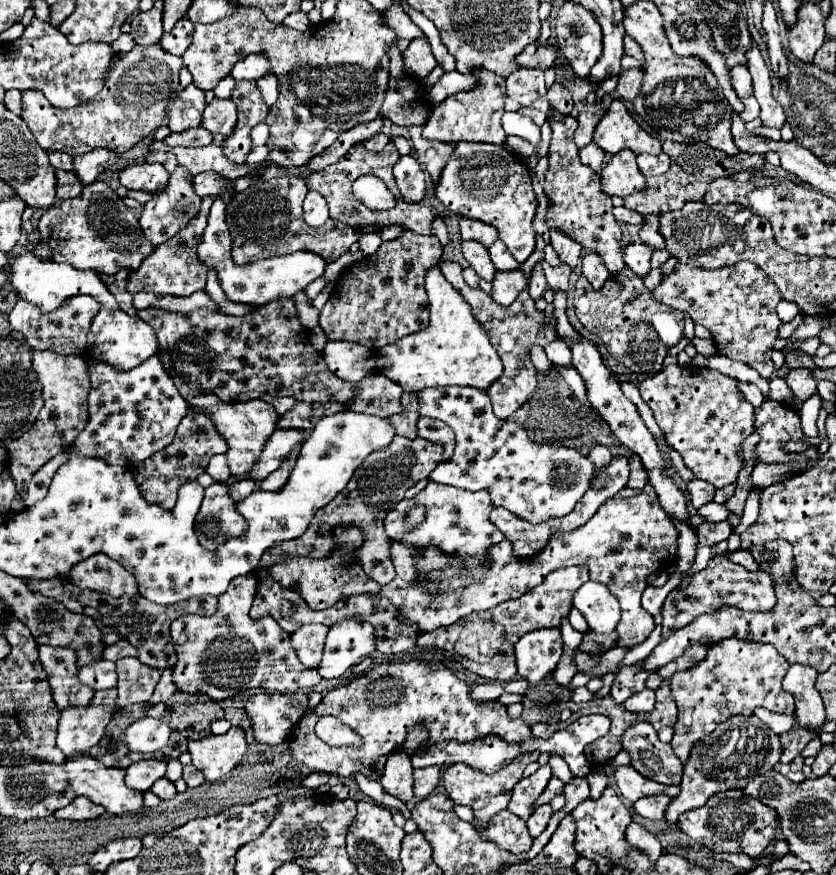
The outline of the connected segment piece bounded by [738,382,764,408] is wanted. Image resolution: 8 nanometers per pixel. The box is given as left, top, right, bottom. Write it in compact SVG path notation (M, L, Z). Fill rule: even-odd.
M738 382L738 388L742 390L744 398L746 398L750 404L754 404L756 408L758 408L758 406L764 402L764 394L758 390L758 386L748 384L748 382Z

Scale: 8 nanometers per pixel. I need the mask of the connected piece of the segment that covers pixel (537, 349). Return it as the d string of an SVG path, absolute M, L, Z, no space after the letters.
M532 346L530 358L532 358L532 362L534 362L534 366L536 366L538 372L546 372L546 370L552 370L552 368L554 368L554 364L546 358L542 346Z

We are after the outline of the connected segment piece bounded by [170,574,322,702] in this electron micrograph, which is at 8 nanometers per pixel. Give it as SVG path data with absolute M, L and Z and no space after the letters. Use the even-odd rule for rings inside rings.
M236 578L228 592L218 600L218 612L210 618L184 614L172 622L176 664L172 676L178 692L206 694L210 700L226 700L246 688L266 688L270 692L290 694L300 688L312 688L322 678L316 670L306 668L298 658L286 634L274 620L252 620L248 616L256 594L256 578Z

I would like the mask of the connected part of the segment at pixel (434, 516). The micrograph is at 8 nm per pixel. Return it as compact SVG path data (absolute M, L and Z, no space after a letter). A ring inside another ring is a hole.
M430 480L428 486L422 492L418 492L412 500L402 500L394 506L394 510L384 520L384 528L392 540L402 542L410 548L434 546L450 556L460 556L462 560L476 558L478 562L490 566L492 558L486 554L488 548L504 540L504 534L496 526L492 526L492 522L488 520L492 508L494 506L492 506L490 494L486 490L468 492L468 490L460 490L454 486L436 484ZM416 504L424 504L428 508L428 516L416 530L412 530L412 534L406 534L404 532L404 514Z

